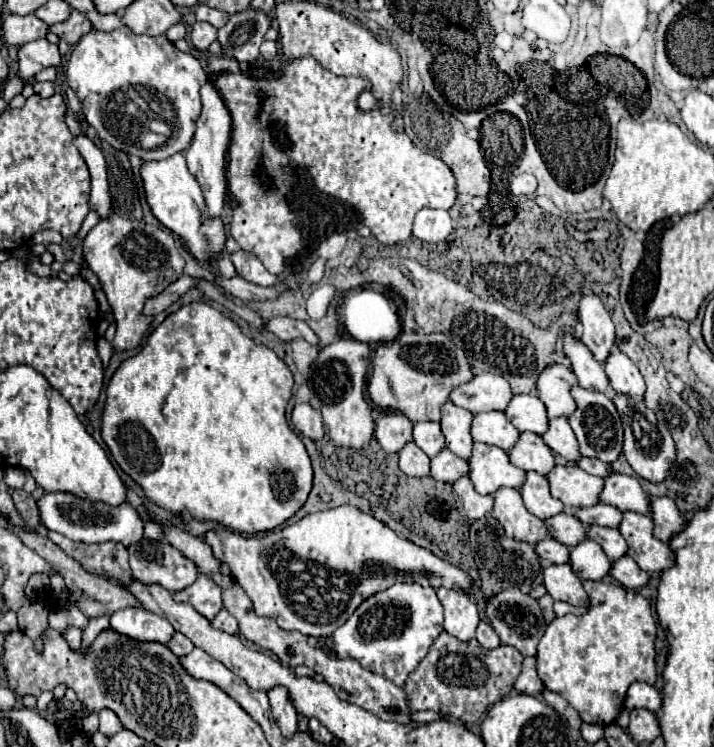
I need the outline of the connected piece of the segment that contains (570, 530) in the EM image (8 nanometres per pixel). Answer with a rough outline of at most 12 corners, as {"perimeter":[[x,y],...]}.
{"perimeter":[[573,514],[545,520],[551,536],[565,546],[587,538],[587,528]]}

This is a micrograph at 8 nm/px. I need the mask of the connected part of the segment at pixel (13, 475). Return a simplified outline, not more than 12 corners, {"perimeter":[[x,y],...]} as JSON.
{"perimeter":[[7,468],[5,482],[13,488],[33,492],[33,476],[23,468]]}

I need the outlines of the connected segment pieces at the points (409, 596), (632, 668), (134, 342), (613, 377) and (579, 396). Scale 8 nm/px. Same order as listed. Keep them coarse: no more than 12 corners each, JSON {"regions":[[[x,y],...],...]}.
{"regions":[[[395,584],[331,638],[403,688],[441,630],[435,590]],[[589,582],[591,610],[555,618],[537,672],[583,722],[617,720],[655,684],[649,602]],[[117,214],[83,240],[117,320],[139,346],[145,300],[183,274],[173,234]],[[619,348],[605,362],[615,394],[643,396],[639,368]],[[575,386],[569,424],[581,454],[615,462],[623,426],[607,394]]]}

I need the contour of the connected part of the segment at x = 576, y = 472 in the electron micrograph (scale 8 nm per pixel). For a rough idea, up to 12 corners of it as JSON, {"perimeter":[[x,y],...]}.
{"perimeter":[[579,466],[547,474],[551,494],[567,512],[595,506],[603,478]]}

